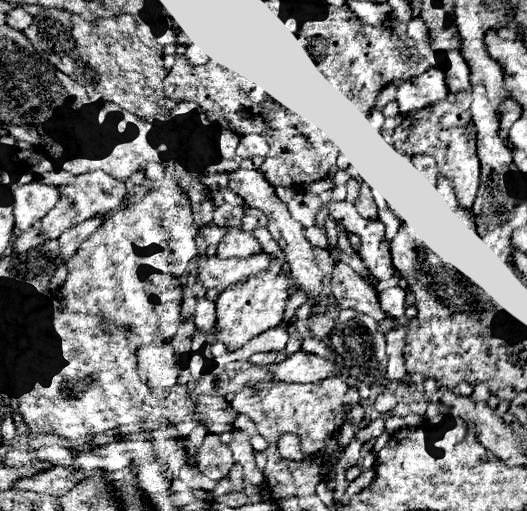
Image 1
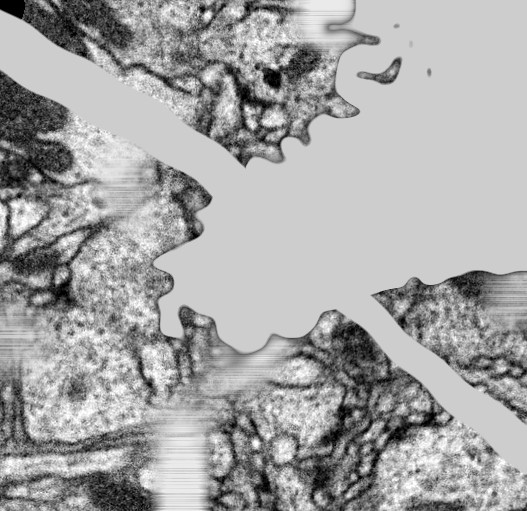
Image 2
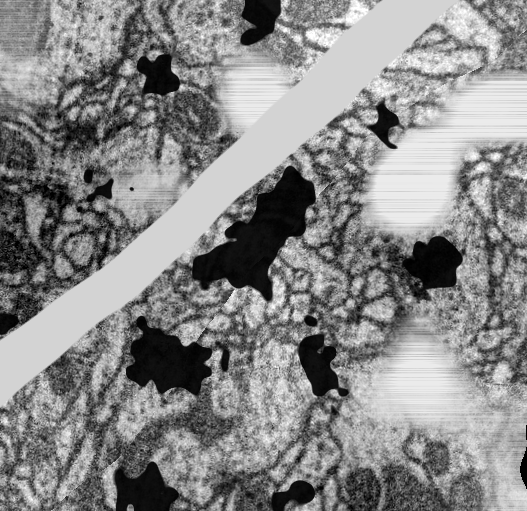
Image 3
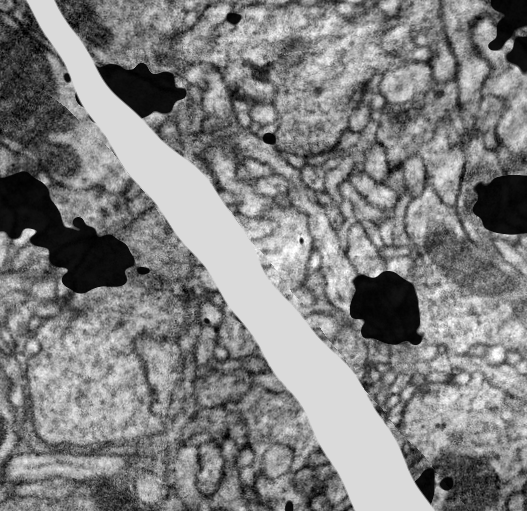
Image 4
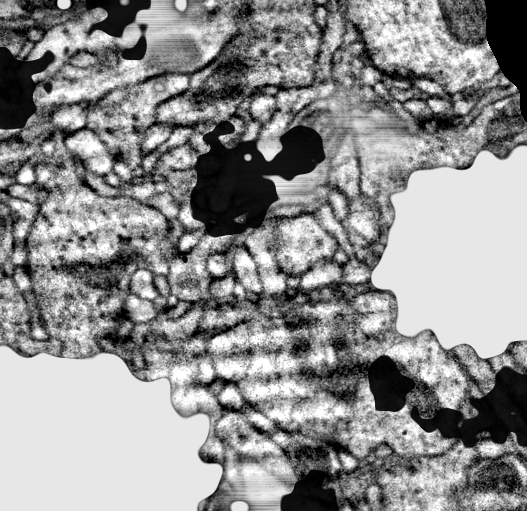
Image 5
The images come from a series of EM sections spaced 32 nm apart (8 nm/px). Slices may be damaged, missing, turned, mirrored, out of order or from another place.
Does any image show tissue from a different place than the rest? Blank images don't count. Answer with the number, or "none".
none

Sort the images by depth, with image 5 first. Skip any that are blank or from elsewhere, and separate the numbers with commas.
5, 3, 1, 2, 4

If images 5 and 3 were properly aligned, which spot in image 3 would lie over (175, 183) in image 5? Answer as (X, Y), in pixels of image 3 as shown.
(332, 196)

